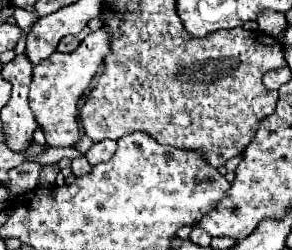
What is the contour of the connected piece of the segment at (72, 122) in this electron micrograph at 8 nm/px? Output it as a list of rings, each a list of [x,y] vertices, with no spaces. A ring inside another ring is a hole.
[[[105,25],[99,31],[93,31],[83,39],[83,43],[71,53],[55,51],[43,63],[33,67],[33,81],[29,91],[29,105],[35,115],[35,121],[45,133],[49,147],[75,147],[81,139],[79,123],[77,123],[77,103],[89,83],[93,81],[97,69],[105,63],[107,55],[111,55],[111,33],[107,33]]]

